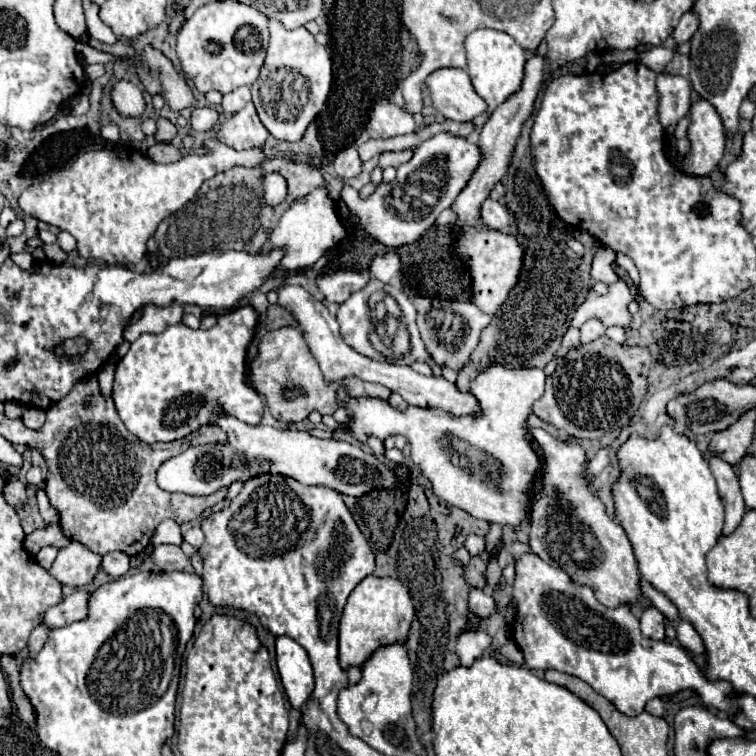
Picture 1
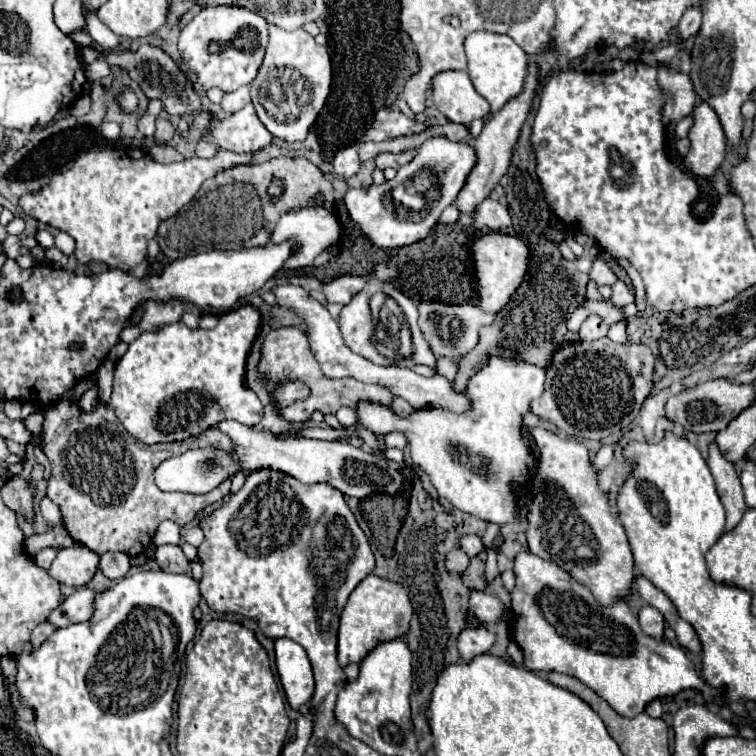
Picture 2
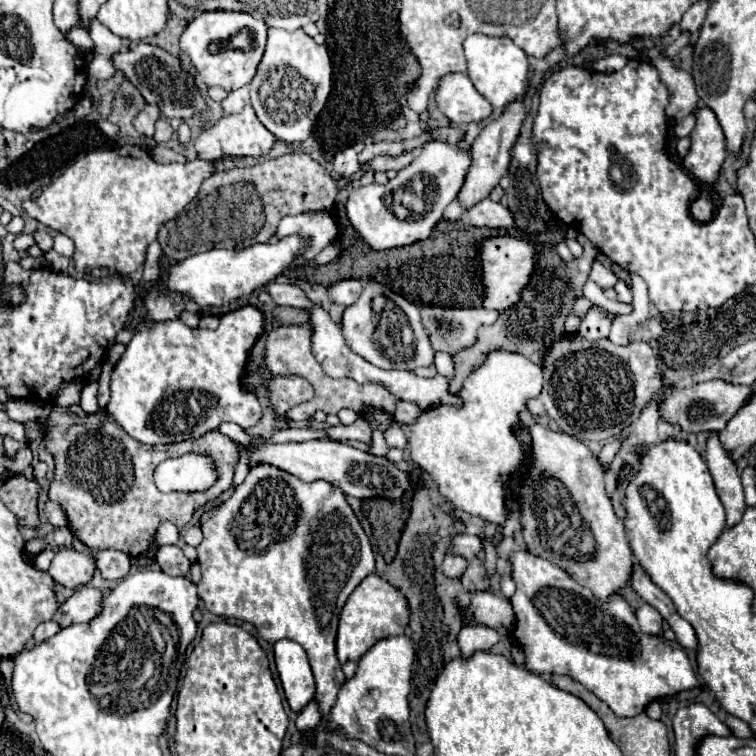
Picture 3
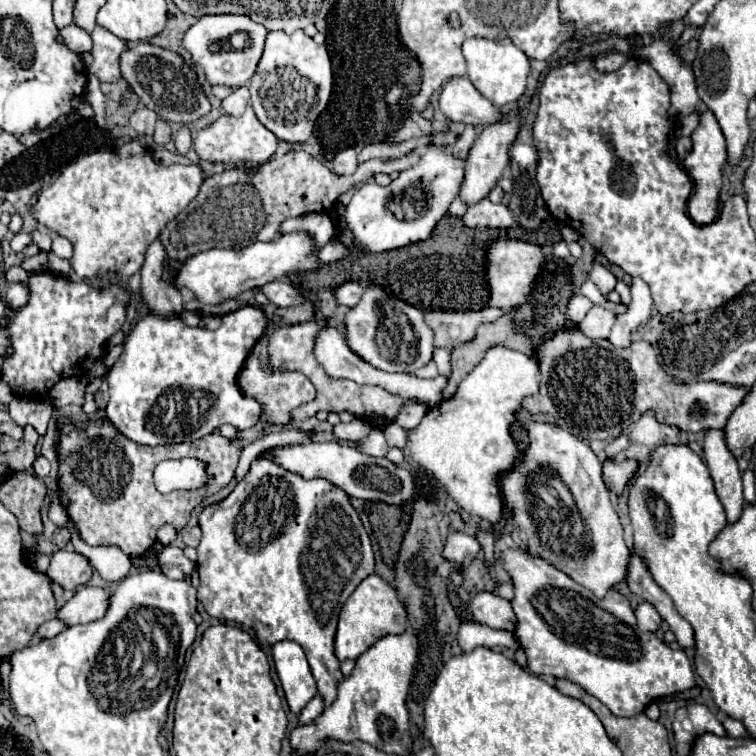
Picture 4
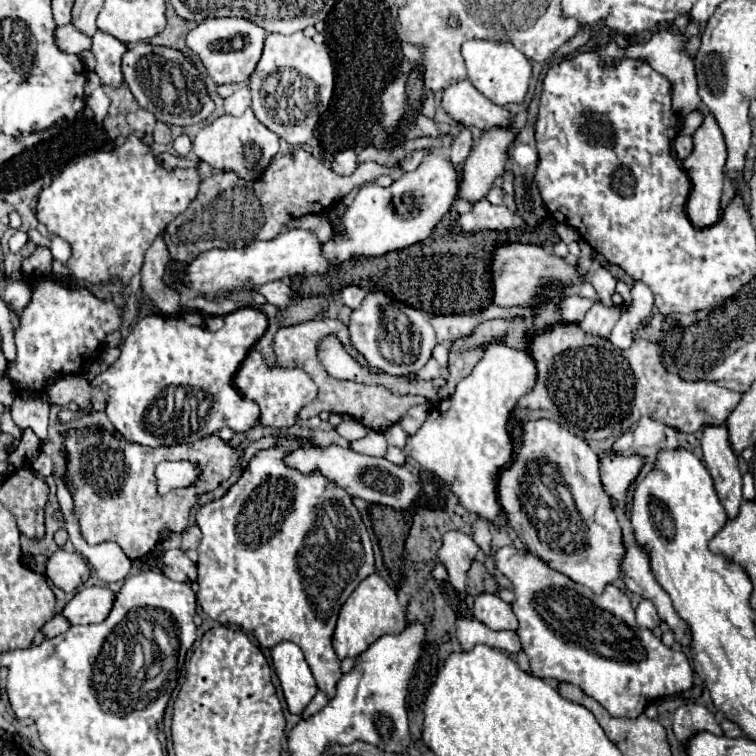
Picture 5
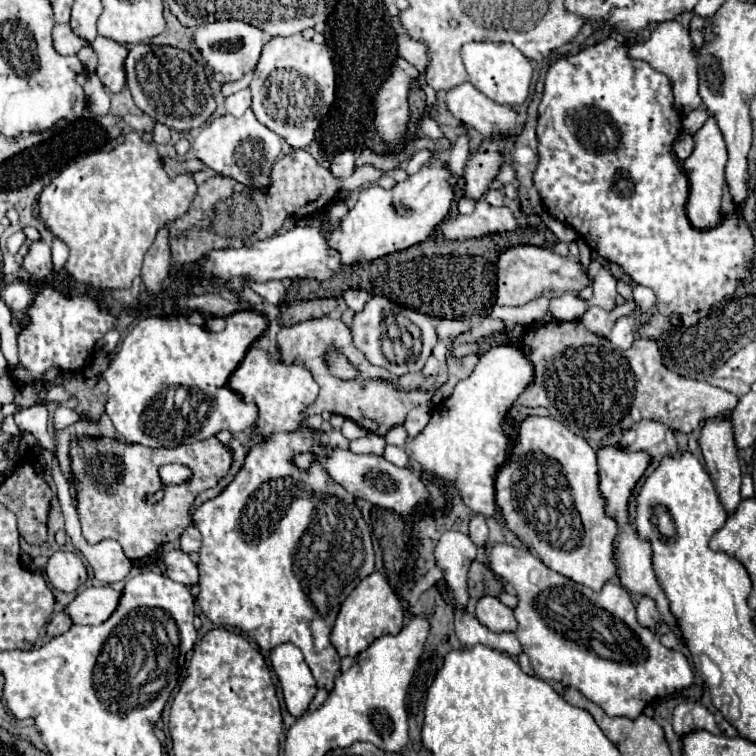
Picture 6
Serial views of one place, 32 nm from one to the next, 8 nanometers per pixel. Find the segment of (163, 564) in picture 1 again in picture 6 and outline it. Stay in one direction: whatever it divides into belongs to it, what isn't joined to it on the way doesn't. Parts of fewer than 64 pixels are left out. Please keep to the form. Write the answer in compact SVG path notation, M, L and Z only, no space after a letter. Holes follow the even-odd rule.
M182 550L168 552L164 564L166 564L168 578L172 578L174 582L180 582L180 584L184 584L188 588L198 584L198 566Z

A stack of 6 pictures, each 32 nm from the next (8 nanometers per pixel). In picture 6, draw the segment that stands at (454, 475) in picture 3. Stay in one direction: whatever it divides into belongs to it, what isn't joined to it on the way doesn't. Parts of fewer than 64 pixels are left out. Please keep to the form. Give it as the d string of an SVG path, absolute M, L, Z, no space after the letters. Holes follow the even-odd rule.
M494 346L486 354L480 356L480 362L476 364L474 372L465 380L460 381L450 397L438 404L438 408L432 412L432 418L428 426L412 440L412 458L422 464L424 470L456 482L456 488L464 500L464 504L472 512L480 512L484 516L494 516L496 504L494 504L494 480L498 474L498 468L504 464L508 456L508 438L502 432L502 422L510 406L516 402L518 394L532 382L534 368L530 360L514 346Z

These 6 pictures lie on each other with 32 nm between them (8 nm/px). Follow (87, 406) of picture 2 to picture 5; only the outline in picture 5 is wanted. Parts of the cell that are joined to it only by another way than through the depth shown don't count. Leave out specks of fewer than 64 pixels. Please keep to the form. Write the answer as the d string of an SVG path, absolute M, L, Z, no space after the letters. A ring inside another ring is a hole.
M242 308L228 314L224 320L226 324L218 332L192 326L182 316L146 316L138 321L124 338L118 360L90 384L96 387L106 382L110 386L106 414L122 438L150 448L176 446L202 440L224 426L232 428L234 432L244 432L258 422L258 404L242 398L242 394L232 386L232 376L240 368L254 342L266 332L268 318L256 308ZM154 402L156 410L148 412Z

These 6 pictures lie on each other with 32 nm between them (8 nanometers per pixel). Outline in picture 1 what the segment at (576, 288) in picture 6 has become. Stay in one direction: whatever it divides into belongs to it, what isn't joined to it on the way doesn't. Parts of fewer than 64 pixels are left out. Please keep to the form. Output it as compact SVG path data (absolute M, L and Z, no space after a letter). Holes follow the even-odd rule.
M532 54L526 62L526 74L524 74L522 88L516 94L512 94L504 104L500 104L490 114L488 122L482 126L480 138L476 142L476 146L480 148L482 160L480 160L476 172L472 174L472 180L468 180L466 188L460 192L460 196L452 204L454 212L458 214L456 230L460 234L458 242L456 242L456 252L458 252L458 256L462 256L466 260L466 264L470 268L474 304L486 314L496 314L496 310L508 298L508 292L518 284L520 268L524 266L524 248L520 248L520 242L514 236L480 226L478 212L480 212L480 204L488 198L494 184L500 182L500 178L506 174L506 170L510 166L510 158L512 158L516 140L520 136L520 128L532 114L534 100L538 96L542 82L544 82L544 60L540 54Z

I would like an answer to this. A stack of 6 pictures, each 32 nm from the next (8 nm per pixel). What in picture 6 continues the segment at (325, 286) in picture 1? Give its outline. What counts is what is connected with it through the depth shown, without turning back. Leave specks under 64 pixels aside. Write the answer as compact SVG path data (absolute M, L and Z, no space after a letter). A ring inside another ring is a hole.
M348 290L344 292L344 302L354 310L354 312L360 312L360 308L364 308L364 304L368 302L368 292L362 292L362 290Z

